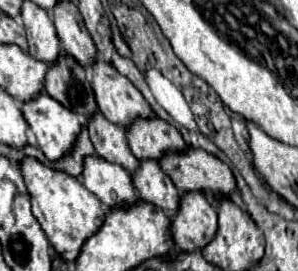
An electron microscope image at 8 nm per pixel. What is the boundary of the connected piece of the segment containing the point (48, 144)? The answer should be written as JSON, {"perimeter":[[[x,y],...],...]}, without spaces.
{"perimeter":[[[45,91],[41,97],[23,105],[23,115],[37,137],[39,149],[49,161],[59,161],[73,151],[81,123],[75,113],[53,101]]]}

